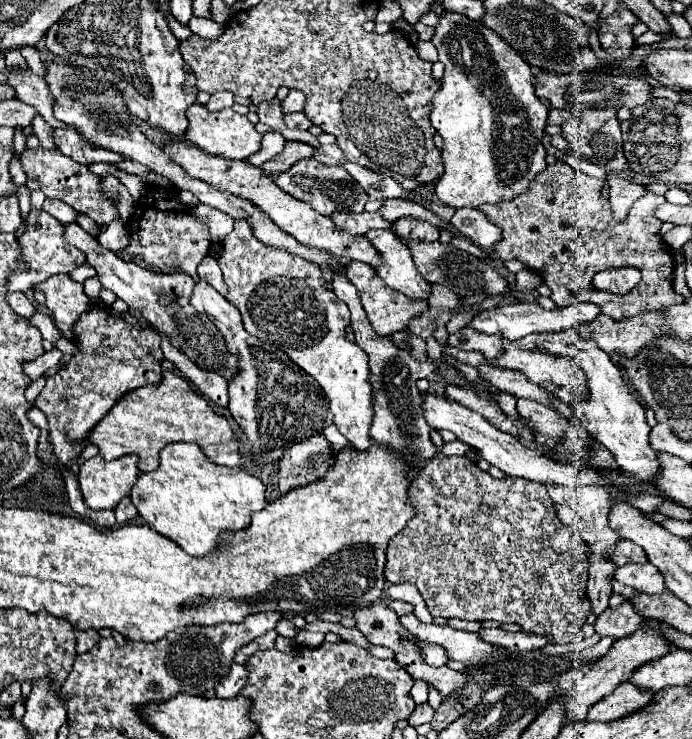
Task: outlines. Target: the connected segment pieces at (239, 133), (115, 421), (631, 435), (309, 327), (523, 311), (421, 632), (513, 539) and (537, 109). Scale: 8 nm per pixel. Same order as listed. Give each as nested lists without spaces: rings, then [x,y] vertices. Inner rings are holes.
[[[192,104],[188,108],[186,116],[190,120],[190,126],[184,132],[184,138],[210,154],[218,154],[224,158],[236,158],[236,160],[248,160],[254,152],[260,150],[262,134],[256,132],[254,124],[246,116],[236,114],[232,108],[226,108],[220,112],[210,112],[204,104]]]
[[[166,370],[158,384],[136,388],[134,392],[128,392],[124,398],[120,398],[118,404],[114,404],[114,408],[108,412],[108,416],[104,420],[100,420],[100,424],[96,424],[96,428],[92,432],[94,434],[92,434],[90,442],[100,448],[100,454],[104,460],[116,460],[126,454],[136,454],[136,456],[140,456],[140,464],[138,464],[140,472],[156,470],[160,466],[160,450],[172,442],[196,442],[196,444],[200,444],[200,448],[204,450],[204,454],[210,458],[210,461],[218,465],[242,466],[242,460],[244,460],[244,456],[238,450],[240,442],[234,438],[234,430],[230,428],[228,420],[224,416],[216,414],[210,408],[210,404],[206,402],[206,398],[196,394],[192,390],[190,382],[172,370]]]
[[[582,340],[582,344],[552,344],[552,342],[540,342],[538,344],[540,352],[550,352],[554,356],[568,356],[576,358],[586,374],[588,380],[588,398],[580,400],[574,404],[574,412],[580,418],[580,426],[602,446],[606,446],[622,472],[626,476],[636,478],[638,482],[646,482],[658,472],[658,460],[656,452],[648,444],[648,432],[650,426],[646,424],[644,418],[644,408],[638,404],[638,400],[632,396],[628,390],[628,384],[622,378],[622,372],[618,364],[610,360],[610,356],[598,348],[594,340]]]
[[[248,220],[234,222],[234,230],[222,240],[222,254],[218,258],[218,264],[228,286],[226,298],[240,310],[246,332],[256,336],[262,344],[274,344],[276,348],[286,352],[294,364],[314,376],[326,398],[330,400],[330,410],[334,414],[334,424],[338,426],[338,430],[356,450],[370,448],[368,432],[372,422],[372,384],[368,354],[364,354],[356,342],[348,340],[346,328],[350,326],[350,310],[342,300],[336,298],[328,282],[322,278],[320,268],[296,254],[262,244],[254,236]]]
[[[518,302],[518,304],[510,304],[510,306],[502,306],[502,308],[484,310],[468,326],[482,334],[500,334],[504,338],[504,342],[512,342],[512,340],[516,342],[532,332],[560,332],[566,328],[574,328],[582,322],[592,322],[598,314],[600,314],[600,306],[590,304],[590,302],[578,302],[568,308],[560,308],[560,310],[544,310],[540,304]]]
[[[414,614],[402,616],[400,622],[420,640],[420,642],[432,642],[446,648],[450,660],[458,662],[470,662],[470,664],[484,664],[486,660],[496,660],[496,654],[500,646],[490,644],[480,638],[478,632],[466,632],[466,630],[454,630],[450,626],[436,626],[436,624],[424,624]]]
[[[436,452],[414,480],[410,502],[416,516],[388,544],[384,572],[388,582],[414,584],[434,618],[520,624],[528,632],[550,636],[556,644],[582,640],[582,624],[592,612],[586,592],[588,556],[584,546],[572,542],[572,532],[560,522],[556,502],[544,484],[508,476],[496,480],[468,458]]]
[[[444,12],[440,16],[430,42],[438,48],[440,62],[446,66],[442,88],[432,98],[434,110],[430,114],[432,126],[444,138],[442,162],[446,170],[436,184],[438,200],[452,208],[478,208],[480,204],[496,204],[526,192],[528,182],[546,168],[542,134],[548,120],[546,104],[534,94],[530,66],[494,30],[458,12]],[[506,112],[512,112],[512,120],[500,120]]]

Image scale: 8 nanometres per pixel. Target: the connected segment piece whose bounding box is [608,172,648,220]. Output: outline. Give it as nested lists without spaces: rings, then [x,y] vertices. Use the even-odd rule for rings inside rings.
[[[608,172],[608,184],[610,184],[610,206],[616,220],[626,220],[632,204],[648,192],[646,186],[628,182],[616,172]]]

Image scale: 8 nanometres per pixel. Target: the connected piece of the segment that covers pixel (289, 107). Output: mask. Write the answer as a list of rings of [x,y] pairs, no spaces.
[[[290,90],[290,94],[282,100],[282,108],[286,114],[300,112],[300,110],[304,110],[304,106],[306,106],[306,94],[300,90]]]

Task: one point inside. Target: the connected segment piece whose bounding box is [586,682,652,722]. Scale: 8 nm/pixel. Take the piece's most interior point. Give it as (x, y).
(626, 699)

